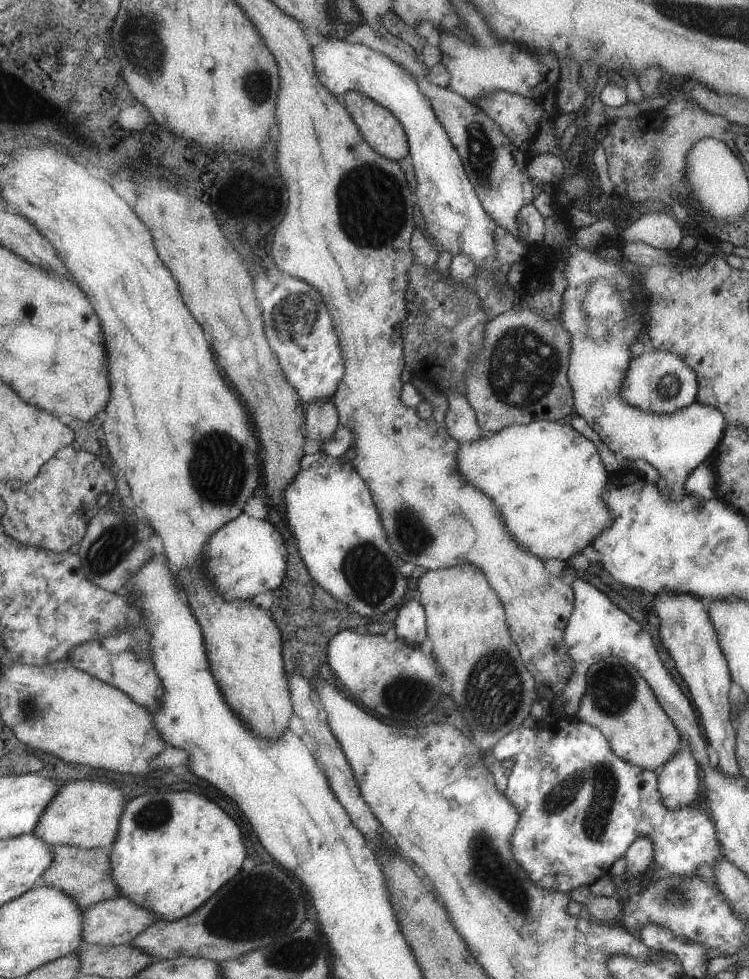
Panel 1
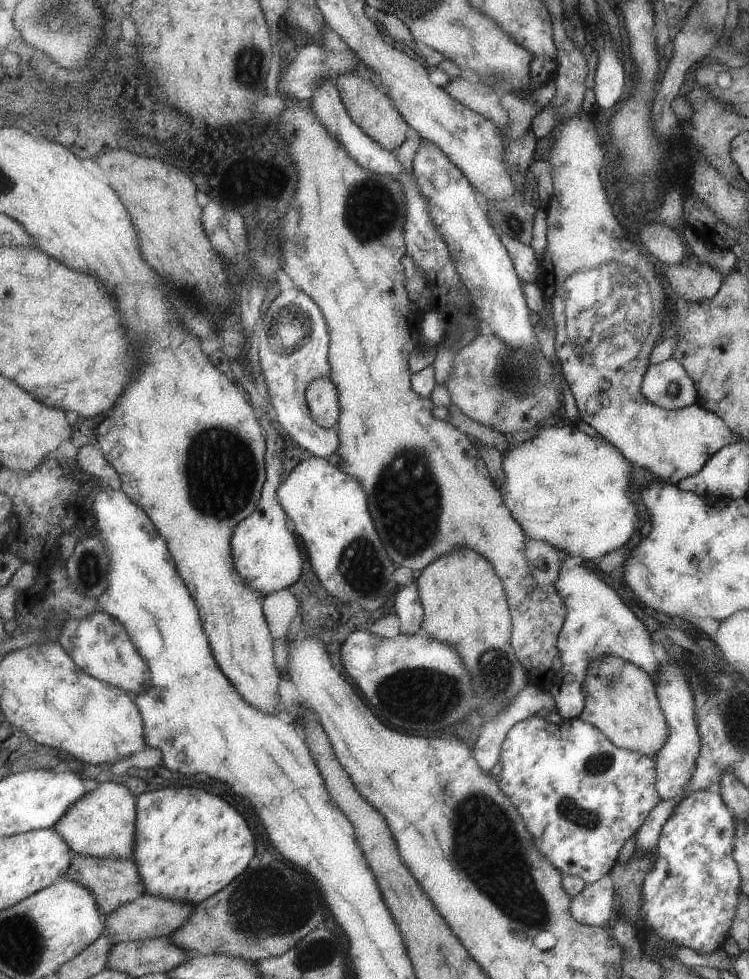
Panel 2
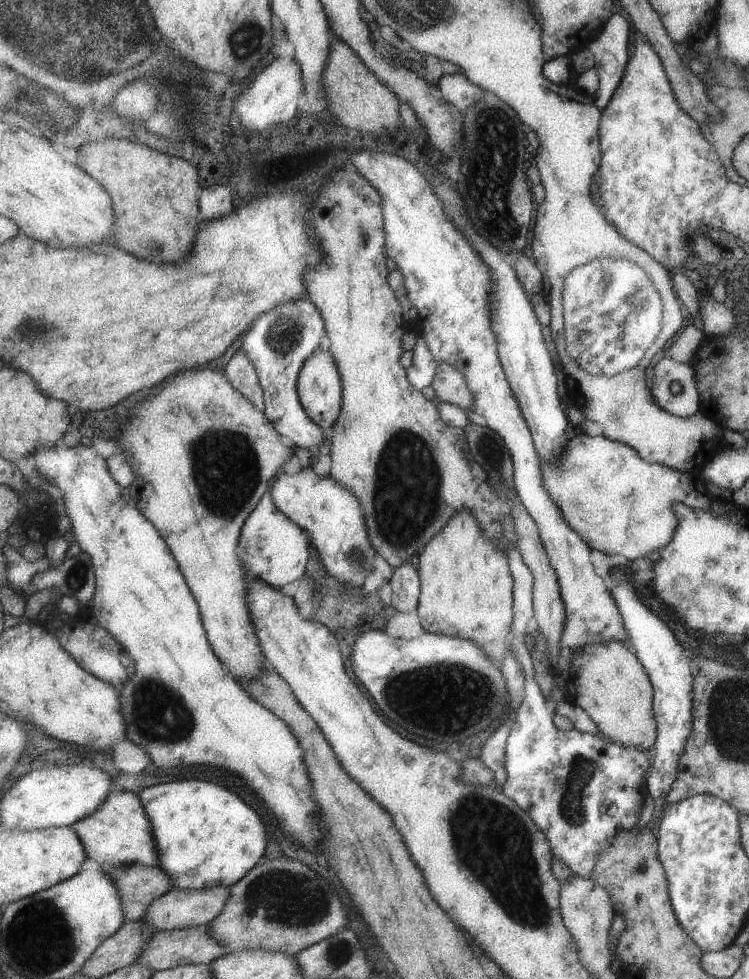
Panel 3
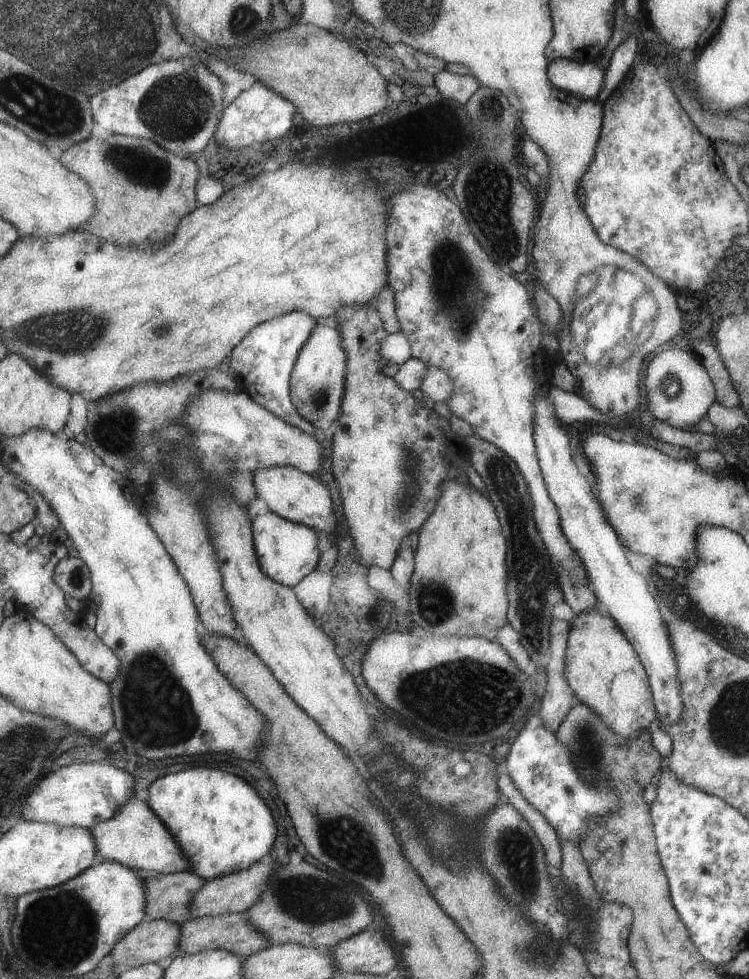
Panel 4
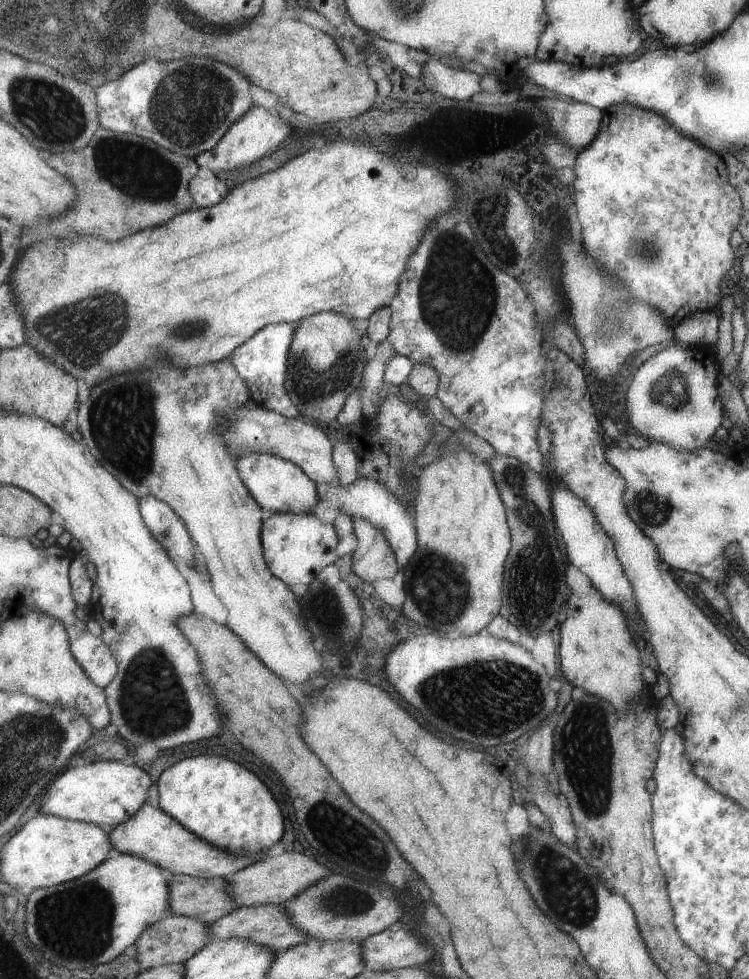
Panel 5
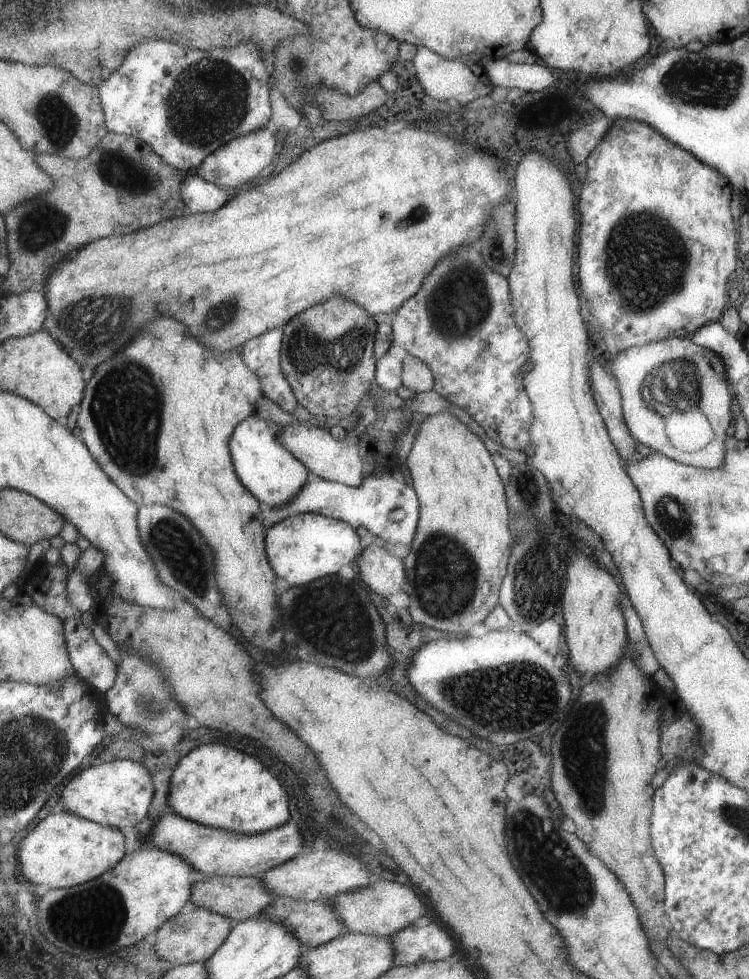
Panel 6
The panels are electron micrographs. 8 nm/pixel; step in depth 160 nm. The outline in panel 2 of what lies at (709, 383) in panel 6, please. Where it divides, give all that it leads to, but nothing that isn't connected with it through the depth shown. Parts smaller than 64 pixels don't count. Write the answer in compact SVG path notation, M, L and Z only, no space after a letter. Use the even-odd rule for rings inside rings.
M673 357L646 366L642 374L641 392L644 397L668 411L697 402L696 389L682 363Z

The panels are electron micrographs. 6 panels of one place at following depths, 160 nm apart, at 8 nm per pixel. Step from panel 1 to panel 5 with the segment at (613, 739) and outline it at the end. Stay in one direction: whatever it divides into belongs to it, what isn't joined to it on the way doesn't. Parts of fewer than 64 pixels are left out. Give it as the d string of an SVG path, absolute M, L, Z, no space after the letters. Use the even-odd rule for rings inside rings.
M589 586L589 590L585 590L583 594L569 593L570 596L565 601L567 618L558 626L560 635L558 658L562 674L573 687L581 688L585 693L603 698L603 700L611 702L615 706L615 710L624 712L629 709L629 702L639 698L641 688L646 682L639 674L644 670L639 658L641 651L636 648L635 641L627 630L625 614L619 606L607 602L593 586Z

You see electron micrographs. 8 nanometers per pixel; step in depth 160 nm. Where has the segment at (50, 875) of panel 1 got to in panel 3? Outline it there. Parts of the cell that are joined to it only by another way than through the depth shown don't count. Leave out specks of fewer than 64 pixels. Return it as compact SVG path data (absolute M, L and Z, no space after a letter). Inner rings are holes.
M134 864L106 869L123 897L125 923L143 920L155 900L176 888L167 871L159 866Z

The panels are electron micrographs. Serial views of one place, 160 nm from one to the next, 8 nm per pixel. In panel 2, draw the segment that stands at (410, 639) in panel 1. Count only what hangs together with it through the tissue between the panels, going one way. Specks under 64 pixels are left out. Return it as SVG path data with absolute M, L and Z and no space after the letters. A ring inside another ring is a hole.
M412 578L412 581L404 587L399 586L392 603L395 614L401 621L401 633L420 634L424 621L424 606L415 578Z

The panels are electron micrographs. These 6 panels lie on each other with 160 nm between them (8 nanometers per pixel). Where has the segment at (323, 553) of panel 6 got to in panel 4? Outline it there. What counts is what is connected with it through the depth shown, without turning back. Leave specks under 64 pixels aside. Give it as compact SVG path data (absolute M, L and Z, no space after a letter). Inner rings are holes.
M271 510L265 514L257 515L252 523L260 565L263 572L273 580L294 587L315 570L320 557L315 529L283 518Z

